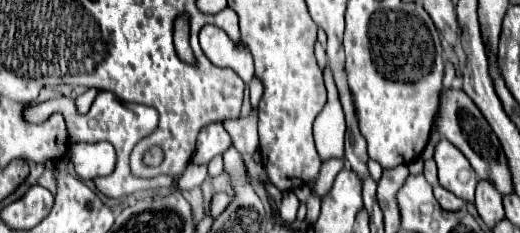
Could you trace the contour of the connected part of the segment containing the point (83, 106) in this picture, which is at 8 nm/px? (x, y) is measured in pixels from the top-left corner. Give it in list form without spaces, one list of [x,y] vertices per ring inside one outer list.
[[[91,88],[91,90],[87,90],[85,94],[81,94],[81,96],[75,98],[75,106],[77,106],[77,112],[79,112],[79,114],[87,114],[87,112],[89,112],[89,106],[91,106],[91,102],[95,100],[97,92],[99,92],[99,90]]]

